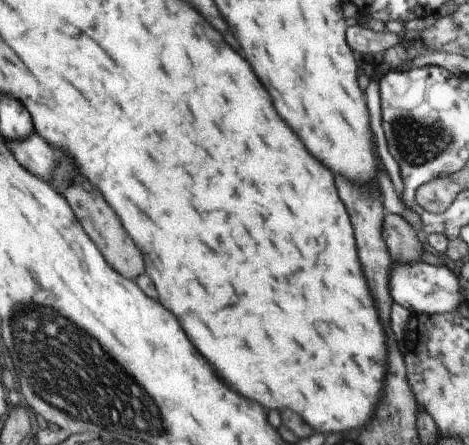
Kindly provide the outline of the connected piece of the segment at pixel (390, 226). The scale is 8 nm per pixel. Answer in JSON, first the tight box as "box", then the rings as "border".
{"box":[385,215,423,263],"border":[[[400,215],[385,216],[385,244],[389,244],[387,249],[393,263],[419,260],[423,249],[415,237],[416,230]]]}

